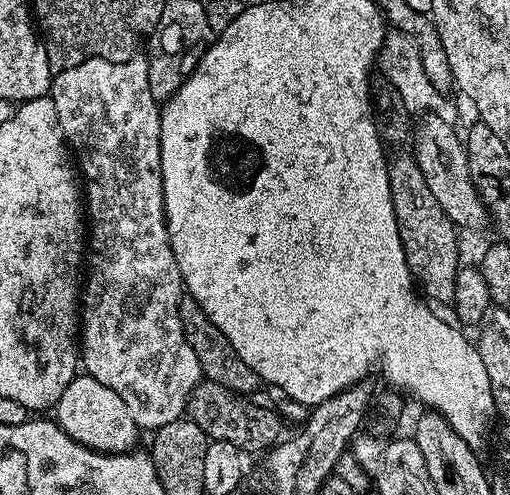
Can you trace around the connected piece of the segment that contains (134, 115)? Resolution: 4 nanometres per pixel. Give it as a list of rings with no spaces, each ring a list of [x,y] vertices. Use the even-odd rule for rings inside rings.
[[[136,55],[127,61],[110,61],[100,57],[90,57],[88,61],[77,63],[77,67],[58,70],[51,82],[50,99],[57,107],[57,115],[61,123],[61,131],[69,146],[70,152],[77,158],[77,169],[85,182],[85,213],[89,218],[89,249],[95,252],[95,274],[91,282],[86,282],[81,293],[81,365],[86,376],[105,383],[105,387],[113,387],[121,399],[125,399],[125,407],[133,411],[133,419],[140,430],[154,431],[165,427],[165,423],[173,423],[184,416],[187,400],[191,392],[204,380],[203,368],[187,341],[183,330],[185,324],[181,306],[185,301],[183,276],[177,267],[177,259],[171,250],[171,240],[167,230],[167,216],[163,206],[163,176],[161,175],[161,123],[159,122],[160,106],[155,100],[149,83],[149,61],[146,56]]]

